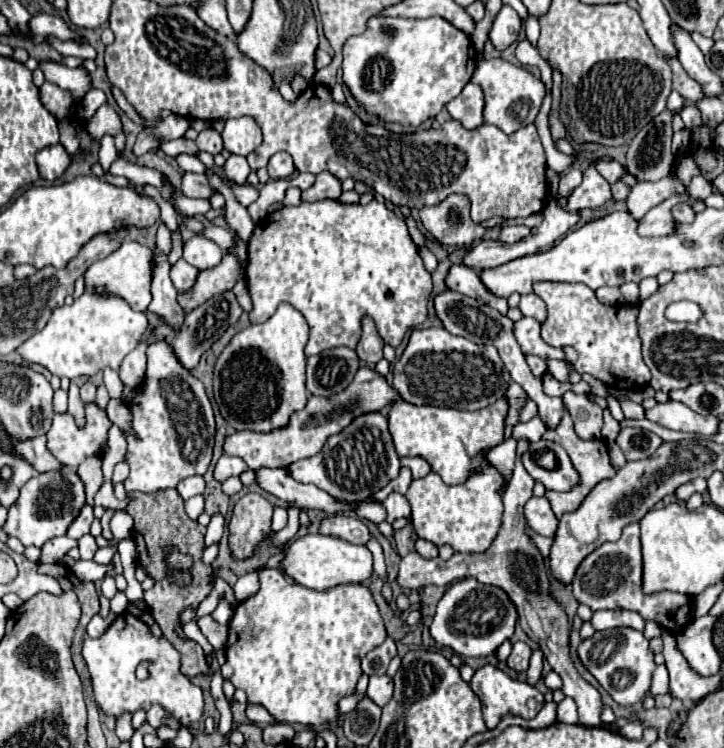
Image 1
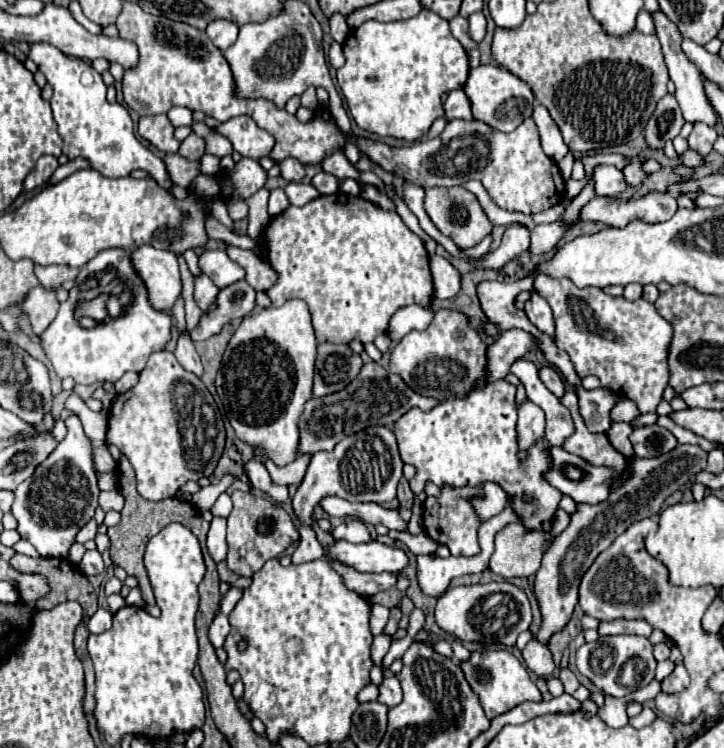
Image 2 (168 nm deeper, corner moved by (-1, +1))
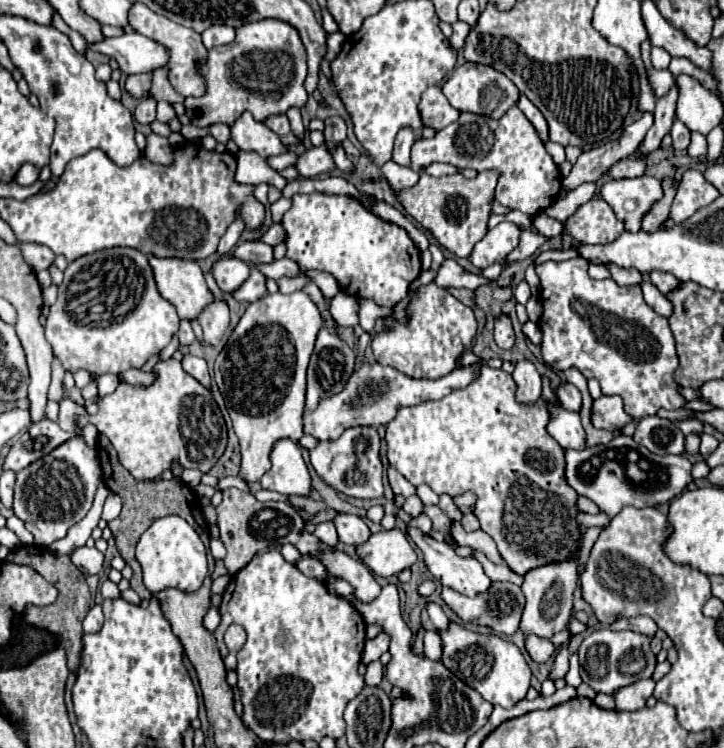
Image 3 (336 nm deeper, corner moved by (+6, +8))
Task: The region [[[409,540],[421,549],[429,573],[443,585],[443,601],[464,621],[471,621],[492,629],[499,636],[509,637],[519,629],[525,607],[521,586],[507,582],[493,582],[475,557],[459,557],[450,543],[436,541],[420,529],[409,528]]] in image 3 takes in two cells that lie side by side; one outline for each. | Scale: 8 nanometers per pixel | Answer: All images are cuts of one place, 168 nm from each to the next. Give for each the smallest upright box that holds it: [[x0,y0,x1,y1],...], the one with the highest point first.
[[409,528,493,597],[441,582,525,637]]

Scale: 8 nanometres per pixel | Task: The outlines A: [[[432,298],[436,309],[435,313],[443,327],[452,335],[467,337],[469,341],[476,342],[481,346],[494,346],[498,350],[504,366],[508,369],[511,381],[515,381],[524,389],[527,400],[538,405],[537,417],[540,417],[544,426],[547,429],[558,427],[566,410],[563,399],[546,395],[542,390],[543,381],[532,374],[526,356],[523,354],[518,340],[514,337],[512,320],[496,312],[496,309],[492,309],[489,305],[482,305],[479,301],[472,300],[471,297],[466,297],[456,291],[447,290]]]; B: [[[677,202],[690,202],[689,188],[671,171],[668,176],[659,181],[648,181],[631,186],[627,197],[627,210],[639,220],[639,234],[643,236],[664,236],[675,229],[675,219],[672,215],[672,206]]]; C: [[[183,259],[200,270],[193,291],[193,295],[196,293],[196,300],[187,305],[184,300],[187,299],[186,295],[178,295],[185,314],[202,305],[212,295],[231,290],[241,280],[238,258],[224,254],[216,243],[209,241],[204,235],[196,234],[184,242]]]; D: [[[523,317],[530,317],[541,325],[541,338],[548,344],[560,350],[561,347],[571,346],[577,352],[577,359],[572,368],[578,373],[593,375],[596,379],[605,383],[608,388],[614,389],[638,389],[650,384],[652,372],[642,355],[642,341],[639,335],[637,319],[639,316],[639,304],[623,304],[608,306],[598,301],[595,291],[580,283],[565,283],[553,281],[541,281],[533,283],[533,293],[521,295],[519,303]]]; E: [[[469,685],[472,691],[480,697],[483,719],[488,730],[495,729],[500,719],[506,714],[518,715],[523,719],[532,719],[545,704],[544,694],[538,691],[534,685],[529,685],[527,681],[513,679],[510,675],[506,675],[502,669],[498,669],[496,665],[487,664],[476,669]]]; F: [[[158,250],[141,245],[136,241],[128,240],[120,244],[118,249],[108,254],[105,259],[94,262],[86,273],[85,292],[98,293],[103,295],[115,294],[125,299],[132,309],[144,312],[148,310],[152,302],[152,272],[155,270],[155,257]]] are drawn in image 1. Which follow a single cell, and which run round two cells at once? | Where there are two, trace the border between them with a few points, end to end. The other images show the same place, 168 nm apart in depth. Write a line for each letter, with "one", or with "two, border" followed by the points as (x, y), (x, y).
A: one
B: two, border (688, 194), (679, 193), (669, 196), (656, 204), (639, 220)
C: two, border (224, 254), (217, 265), (200, 271)
D: two, border (533, 293), (546, 306), (547, 316), (542, 325)
E: one
F: one

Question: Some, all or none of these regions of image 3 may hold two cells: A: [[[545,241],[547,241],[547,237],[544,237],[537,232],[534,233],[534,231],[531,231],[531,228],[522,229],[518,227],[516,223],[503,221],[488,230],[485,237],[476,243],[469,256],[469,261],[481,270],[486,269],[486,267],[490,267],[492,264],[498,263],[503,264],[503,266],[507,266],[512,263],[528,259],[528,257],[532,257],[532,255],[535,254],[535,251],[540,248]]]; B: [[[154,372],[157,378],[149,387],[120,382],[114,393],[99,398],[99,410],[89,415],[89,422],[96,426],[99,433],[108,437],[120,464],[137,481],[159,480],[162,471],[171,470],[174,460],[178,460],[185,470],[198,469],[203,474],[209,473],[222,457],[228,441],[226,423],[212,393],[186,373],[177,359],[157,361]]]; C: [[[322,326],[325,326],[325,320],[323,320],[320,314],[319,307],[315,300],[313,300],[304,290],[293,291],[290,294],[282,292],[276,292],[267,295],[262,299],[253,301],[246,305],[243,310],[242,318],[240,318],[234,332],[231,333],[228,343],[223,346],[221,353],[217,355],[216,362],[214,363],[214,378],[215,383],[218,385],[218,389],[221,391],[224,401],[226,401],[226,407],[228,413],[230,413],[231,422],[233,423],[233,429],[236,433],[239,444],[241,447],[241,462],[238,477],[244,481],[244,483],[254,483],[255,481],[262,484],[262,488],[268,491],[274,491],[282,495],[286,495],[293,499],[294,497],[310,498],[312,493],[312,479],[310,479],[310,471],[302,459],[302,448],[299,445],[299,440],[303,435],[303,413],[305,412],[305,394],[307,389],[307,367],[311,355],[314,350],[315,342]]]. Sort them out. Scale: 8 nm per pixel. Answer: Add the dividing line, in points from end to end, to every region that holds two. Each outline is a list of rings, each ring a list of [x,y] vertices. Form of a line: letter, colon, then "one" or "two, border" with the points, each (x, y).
A: two, border (522, 229), (517, 244), (502, 261), (503, 263)
B: one
C: two, border (298, 442), (289, 437), (279, 439), (269, 452), (269, 469), (259, 481)

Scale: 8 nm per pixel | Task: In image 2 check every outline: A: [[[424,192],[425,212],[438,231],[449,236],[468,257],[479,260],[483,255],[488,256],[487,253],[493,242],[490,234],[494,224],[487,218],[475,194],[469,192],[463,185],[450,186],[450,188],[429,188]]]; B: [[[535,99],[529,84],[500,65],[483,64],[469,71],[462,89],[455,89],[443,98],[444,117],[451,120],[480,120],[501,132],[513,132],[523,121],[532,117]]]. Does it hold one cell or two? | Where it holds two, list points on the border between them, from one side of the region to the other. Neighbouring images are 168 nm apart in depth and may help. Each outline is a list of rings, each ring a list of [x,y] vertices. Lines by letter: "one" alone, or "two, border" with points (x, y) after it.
A: two, border (489, 235), (486, 235), (478, 243), (462, 249)
B: two, border (463, 89), (470, 104), (474, 118)

